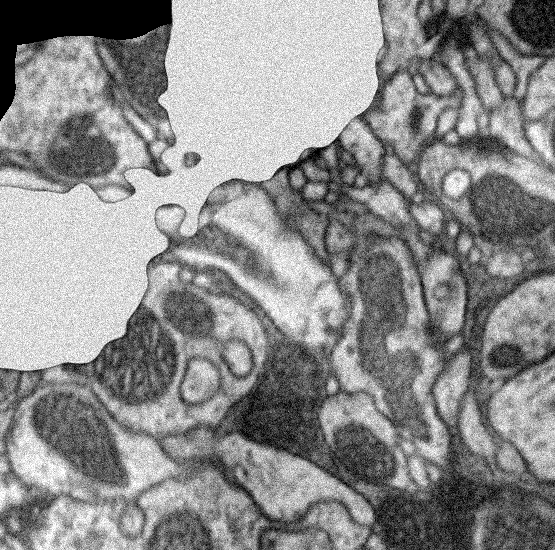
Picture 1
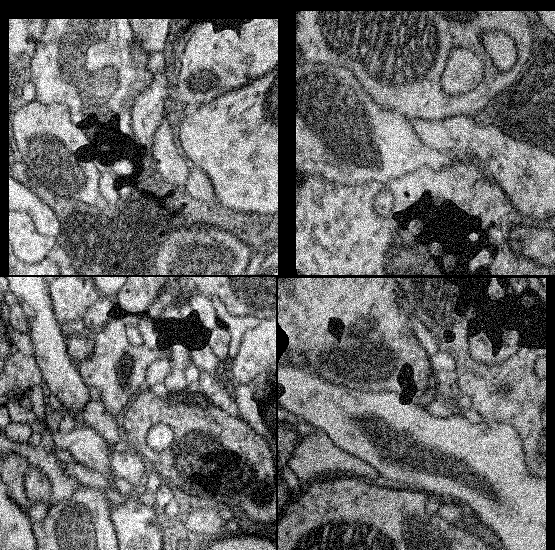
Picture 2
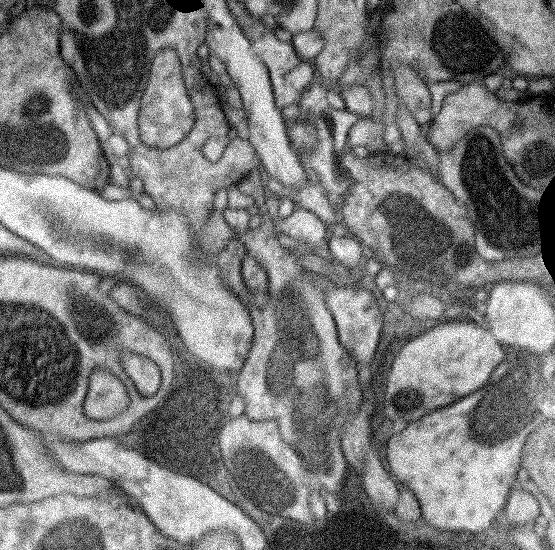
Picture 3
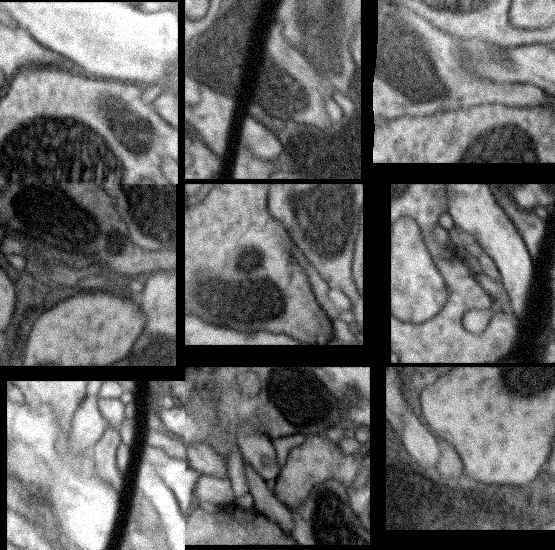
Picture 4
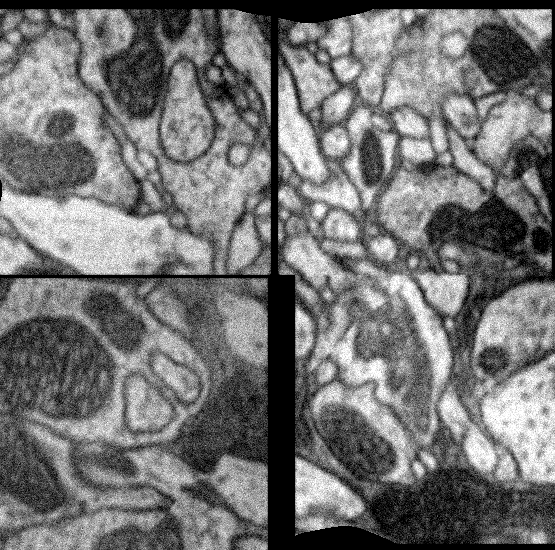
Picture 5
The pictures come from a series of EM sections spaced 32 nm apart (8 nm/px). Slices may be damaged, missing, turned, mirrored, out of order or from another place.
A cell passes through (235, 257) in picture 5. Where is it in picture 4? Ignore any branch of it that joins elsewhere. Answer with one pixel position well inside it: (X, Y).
(89, 426)

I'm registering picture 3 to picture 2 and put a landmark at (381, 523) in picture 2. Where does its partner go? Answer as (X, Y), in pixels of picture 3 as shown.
(51, 305)

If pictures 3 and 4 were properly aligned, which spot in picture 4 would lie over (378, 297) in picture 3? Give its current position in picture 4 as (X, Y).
(5, 266)

